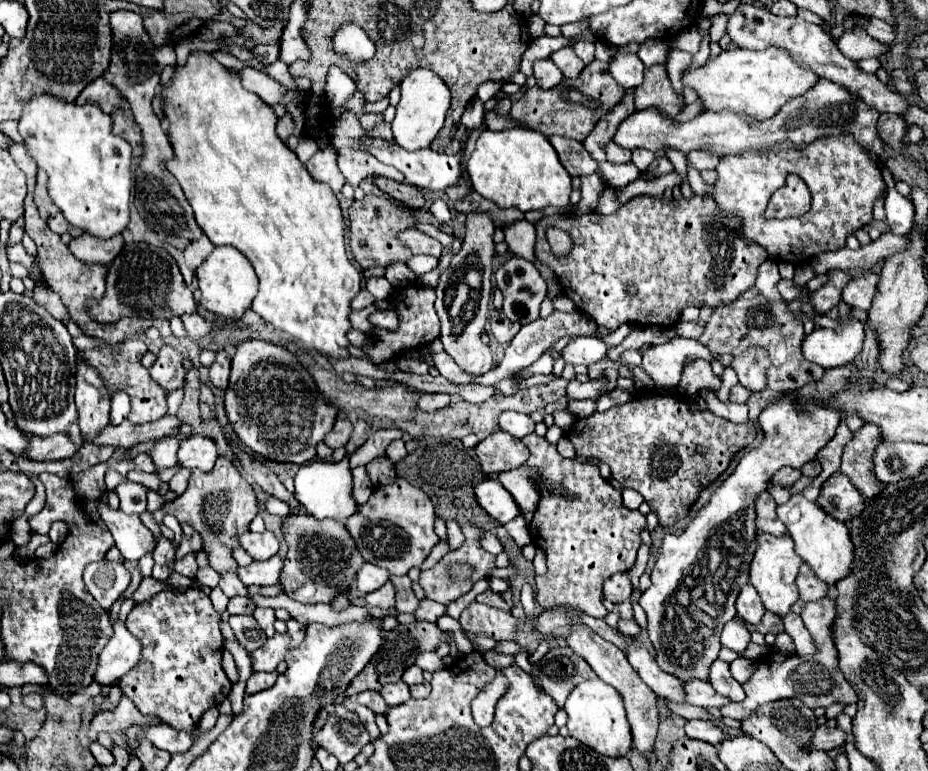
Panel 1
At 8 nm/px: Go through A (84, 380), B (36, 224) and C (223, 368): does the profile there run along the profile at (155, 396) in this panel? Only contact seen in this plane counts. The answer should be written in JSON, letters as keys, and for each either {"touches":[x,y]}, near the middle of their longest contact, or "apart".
{"A":{"touches":[95,369]},"B":{"touches":[131,338]},"C":"apart"}

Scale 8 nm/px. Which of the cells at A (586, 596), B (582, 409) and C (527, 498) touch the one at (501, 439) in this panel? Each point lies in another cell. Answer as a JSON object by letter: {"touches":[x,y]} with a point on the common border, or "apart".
{"A":{"touches":[528,448]},"B":"apart","C":{"touches":[511,468]}}

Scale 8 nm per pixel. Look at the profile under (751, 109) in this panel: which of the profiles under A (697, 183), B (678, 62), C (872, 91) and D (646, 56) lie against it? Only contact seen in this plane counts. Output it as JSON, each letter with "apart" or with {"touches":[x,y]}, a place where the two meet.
{"A":"apart","B":{"touches":[682,77]},"C":{"touches":[784,50]},"D":"apart"}

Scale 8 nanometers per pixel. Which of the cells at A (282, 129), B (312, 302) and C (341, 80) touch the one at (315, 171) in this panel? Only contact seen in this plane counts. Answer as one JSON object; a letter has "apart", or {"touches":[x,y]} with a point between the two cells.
{"A":"apart","B":{"touches":[319,181]},"C":"apart"}

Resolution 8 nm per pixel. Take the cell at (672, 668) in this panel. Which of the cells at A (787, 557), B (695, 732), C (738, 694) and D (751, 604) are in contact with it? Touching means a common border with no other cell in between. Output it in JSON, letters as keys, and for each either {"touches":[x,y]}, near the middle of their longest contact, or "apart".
{"A":{"touches":[753,557]},"B":"apart","C":{"touches":[710,667]},"D":{"touches":[737,598]}}

